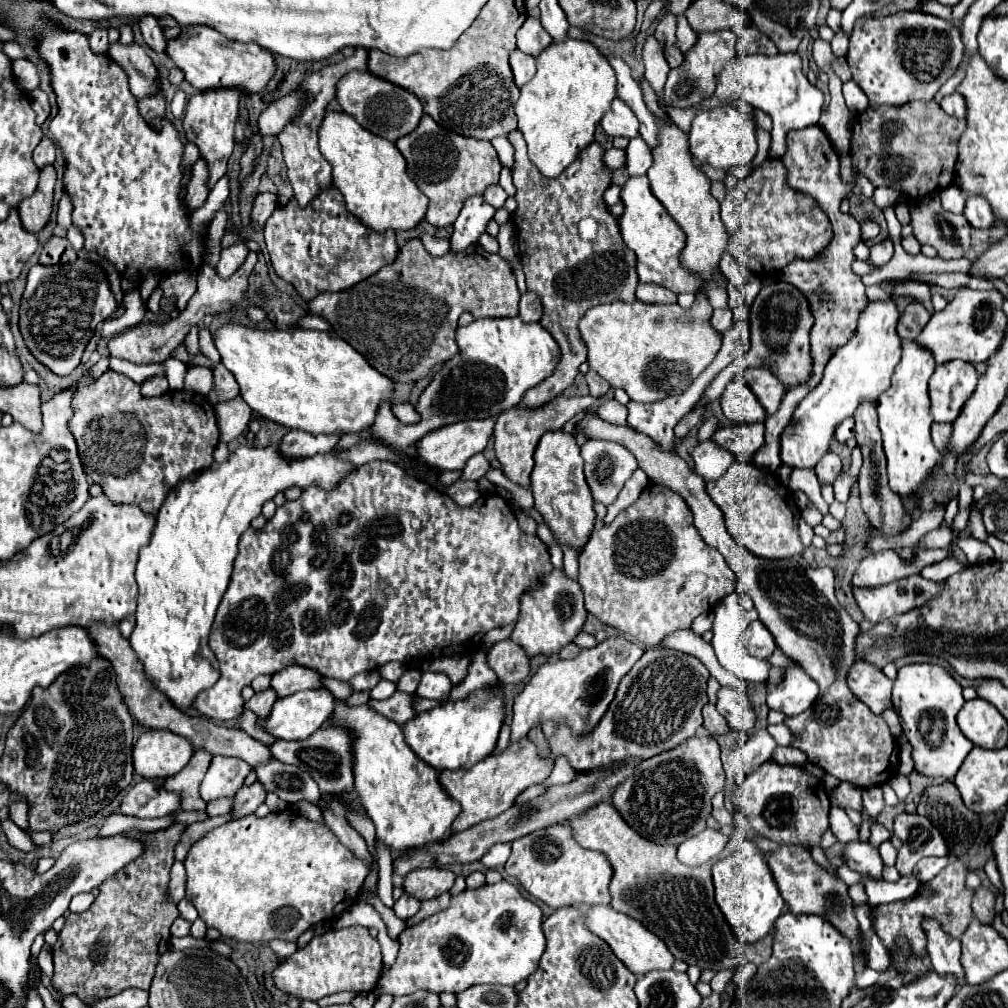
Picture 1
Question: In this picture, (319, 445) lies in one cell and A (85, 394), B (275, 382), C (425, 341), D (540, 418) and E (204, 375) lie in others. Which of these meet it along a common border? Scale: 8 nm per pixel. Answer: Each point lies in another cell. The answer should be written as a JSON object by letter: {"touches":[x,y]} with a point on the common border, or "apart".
{"A":{"touches":[177,483]},"B":{"touches":[313,433]},"C":"apart","D":"apart","E":"apart"}

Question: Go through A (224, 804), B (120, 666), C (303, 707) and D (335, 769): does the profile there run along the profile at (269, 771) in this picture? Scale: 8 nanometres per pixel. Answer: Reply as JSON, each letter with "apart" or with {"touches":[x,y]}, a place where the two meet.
{"A":"apart","B":{"touches":[263,764]},"C":"apart","D":{"touches":[302,770]}}

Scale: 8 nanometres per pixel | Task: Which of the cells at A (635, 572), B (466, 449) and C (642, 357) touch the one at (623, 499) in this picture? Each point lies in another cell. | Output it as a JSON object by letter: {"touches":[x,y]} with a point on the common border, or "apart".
{"A":{"touches":[625,507]},"B":"apart","C":"apart"}

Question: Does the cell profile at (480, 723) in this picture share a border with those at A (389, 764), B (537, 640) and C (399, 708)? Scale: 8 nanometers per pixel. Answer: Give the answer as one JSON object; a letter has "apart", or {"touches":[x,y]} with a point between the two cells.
{"A":{"touches":[415,753]},"B":"apart","C":{"touches":[408,720]}}

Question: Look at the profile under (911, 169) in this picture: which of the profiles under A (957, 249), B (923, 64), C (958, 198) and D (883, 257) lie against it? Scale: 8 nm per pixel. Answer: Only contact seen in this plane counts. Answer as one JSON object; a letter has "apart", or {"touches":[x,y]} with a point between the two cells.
{"A":{"touches":[923,197]},"B":{"touches":[901,104]},"C":{"touches":[945,188]},"D":"apart"}

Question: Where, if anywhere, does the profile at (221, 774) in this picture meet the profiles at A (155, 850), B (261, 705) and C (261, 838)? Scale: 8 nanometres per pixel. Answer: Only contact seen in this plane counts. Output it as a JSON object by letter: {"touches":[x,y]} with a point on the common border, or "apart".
{"A":"apart","B":"apart","C":"apart"}

